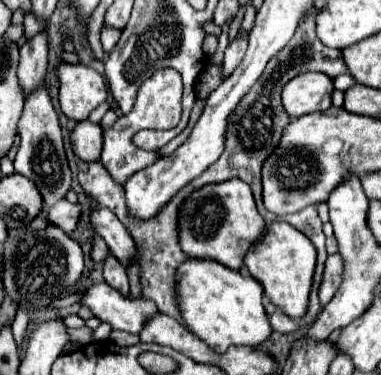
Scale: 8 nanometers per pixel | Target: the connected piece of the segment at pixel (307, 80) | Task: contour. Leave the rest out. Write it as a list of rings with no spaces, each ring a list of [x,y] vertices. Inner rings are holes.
[[[320,72],[298,74],[282,90],[282,106],[292,116],[304,116],[316,110],[326,110],[332,106],[332,78]]]

